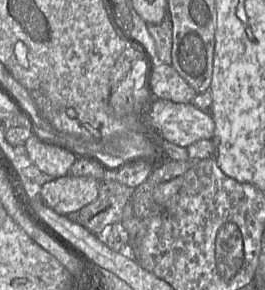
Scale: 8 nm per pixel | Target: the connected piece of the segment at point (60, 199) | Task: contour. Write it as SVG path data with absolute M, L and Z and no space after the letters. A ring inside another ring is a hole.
M66 175L41 187L43 203L61 216L73 216L94 202L99 194L100 181L92 177Z

